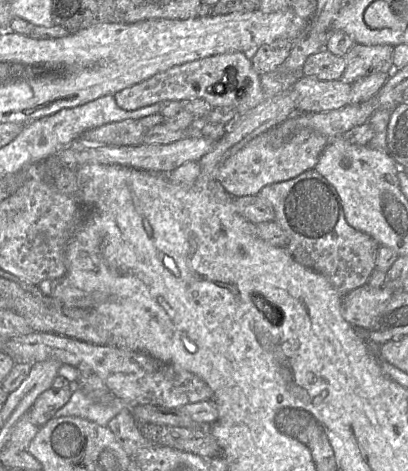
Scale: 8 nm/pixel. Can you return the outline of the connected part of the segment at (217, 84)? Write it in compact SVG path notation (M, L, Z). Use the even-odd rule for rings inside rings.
M240 52L209 56L173 66L124 88L113 96L117 105L124 110L136 110L165 100L185 101L201 98L212 108L231 107L237 116L253 109L266 99L261 88L260 76L252 69L249 55Z

